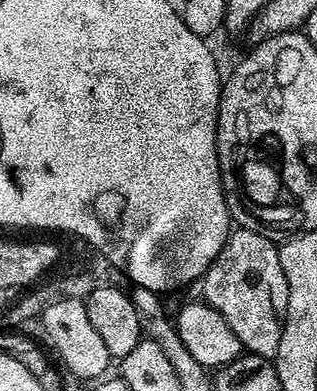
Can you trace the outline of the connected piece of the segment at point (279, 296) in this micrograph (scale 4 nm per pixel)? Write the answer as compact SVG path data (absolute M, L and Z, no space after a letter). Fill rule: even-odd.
M235 227L226 244L220 250L217 258L210 263L200 287L204 295L205 303L210 304L232 326L236 338L240 338L243 349L255 356L267 358L277 357L280 346L280 334L282 326L286 323L286 311L288 310L288 278L284 278L284 266L280 266L279 245L269 240L267 233L253 228Z

